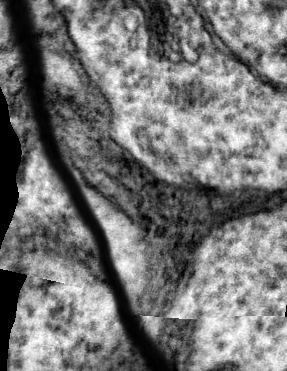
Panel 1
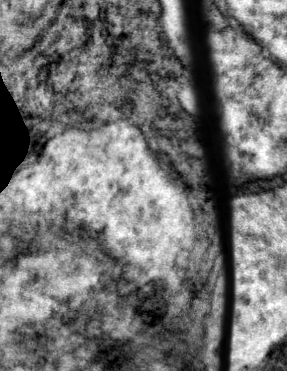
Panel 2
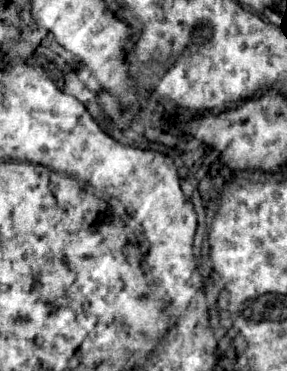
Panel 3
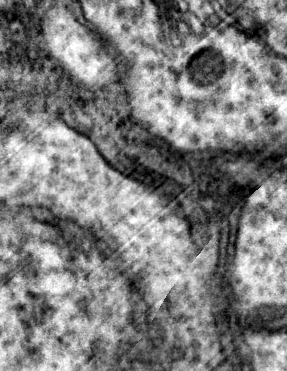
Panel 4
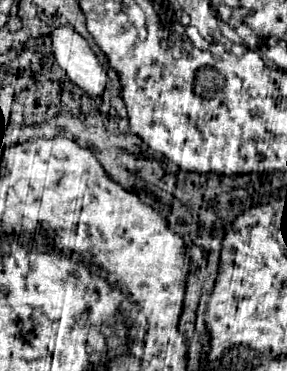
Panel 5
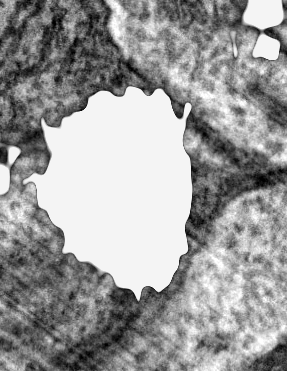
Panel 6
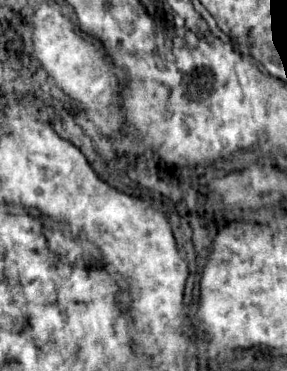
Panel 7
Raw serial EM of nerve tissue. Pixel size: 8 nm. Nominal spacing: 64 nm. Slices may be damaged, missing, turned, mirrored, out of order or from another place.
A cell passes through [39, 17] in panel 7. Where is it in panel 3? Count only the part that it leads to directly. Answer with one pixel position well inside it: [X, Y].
[79, 20]

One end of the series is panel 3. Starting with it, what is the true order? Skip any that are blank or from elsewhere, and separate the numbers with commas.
3, 7, 4, 5, 1, 2, 6

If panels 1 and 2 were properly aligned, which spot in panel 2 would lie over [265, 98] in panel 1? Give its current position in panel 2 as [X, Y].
[270, 80]

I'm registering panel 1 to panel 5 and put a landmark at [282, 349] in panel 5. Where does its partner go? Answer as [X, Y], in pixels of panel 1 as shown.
[282, 367]

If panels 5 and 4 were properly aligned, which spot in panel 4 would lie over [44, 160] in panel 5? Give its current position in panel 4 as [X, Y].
[43, 148]

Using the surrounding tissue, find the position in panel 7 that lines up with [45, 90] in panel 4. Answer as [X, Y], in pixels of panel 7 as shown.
[37, 99]

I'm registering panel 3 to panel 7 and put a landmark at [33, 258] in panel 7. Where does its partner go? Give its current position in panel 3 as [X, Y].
[41, 215]

